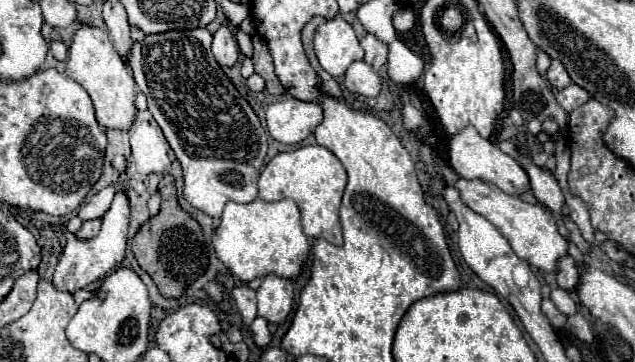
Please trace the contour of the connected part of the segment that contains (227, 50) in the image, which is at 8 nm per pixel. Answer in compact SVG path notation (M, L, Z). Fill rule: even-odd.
M223 24L213 34L213 56L221 66L233 66L239 58L239 46L229 24Z

